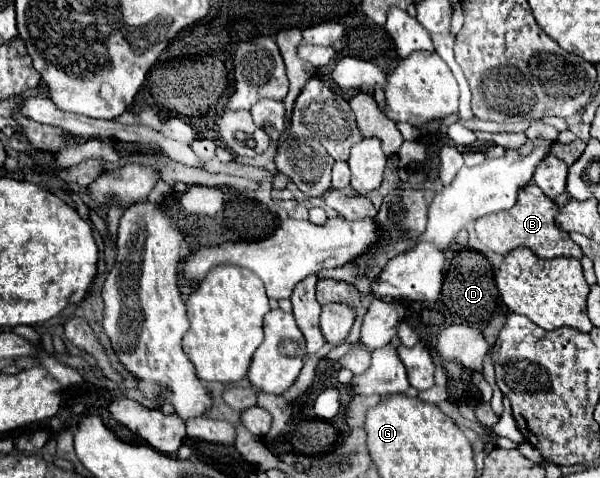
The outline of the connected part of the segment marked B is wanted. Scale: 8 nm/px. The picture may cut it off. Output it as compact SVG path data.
M529 184L523 188L523 192L519 194L517 204L511 210L503 210L497 214L489 214L477 220L475 230L479 240L489 246L493 252L497 254L507 254L511 252L515 246L525 246L529 250L533 250L539 258L557 258L557 256L573 256L573 258L581 258L583 252L581 248L571 240L571 236L563 230L557 228L555 224L555 216L559 212L559 206L543 194L543 190L535 184Z

